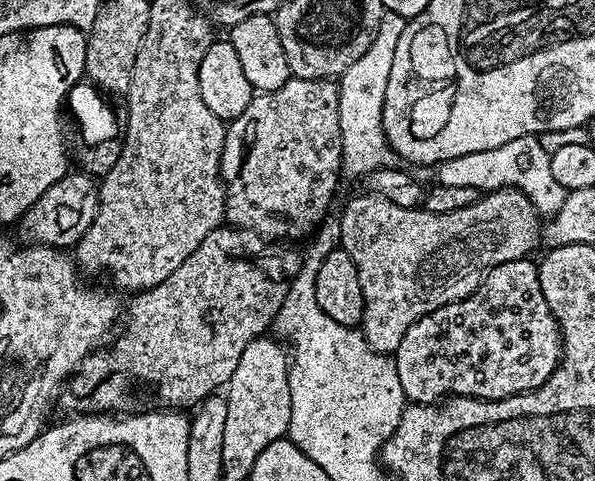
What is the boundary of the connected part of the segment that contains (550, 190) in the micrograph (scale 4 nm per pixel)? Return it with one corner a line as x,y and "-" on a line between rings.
525,135
516,141
508,141
496,149
488,149
484,153
486,159
486,191
497,191
500,187
517,187
530,197
542,217
552,217
564,205
568,192
560,181
556,181
550,151
542,144
541,138

